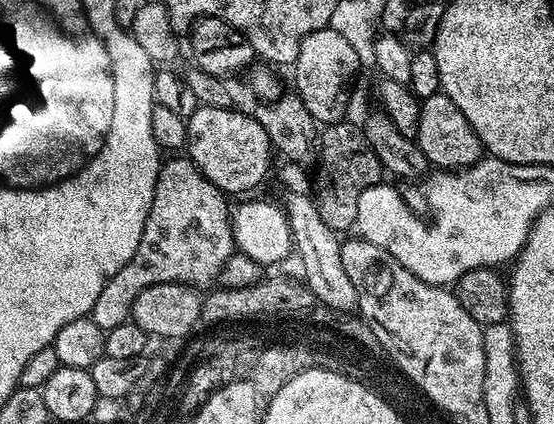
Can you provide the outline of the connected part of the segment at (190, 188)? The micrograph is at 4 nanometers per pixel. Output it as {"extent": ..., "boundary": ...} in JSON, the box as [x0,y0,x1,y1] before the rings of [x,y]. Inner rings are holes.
{"extent":[92,155,235,330],"boundary":[[[173,155],[164,162],[157,172],[155,195],[149,204],[149,214],[143,227],[143,235],[139,239],[139,247],[135,247],[135,255],[127,259],[127,263],[99,291],[99,299],[95,299],[92,311],[93,322],[103,330],[119,327],[119,323],[130,320],[135,299],[139,299],[139,291],[147,291],[147,287],[155,287],[159,283],[179,283],[180,285],[212,286],[217,281],[223,263],[235,252],[232,233],[231,205],[228,205],[226,194],[215,187],[197,170],[194,161],[188,156]]]}

